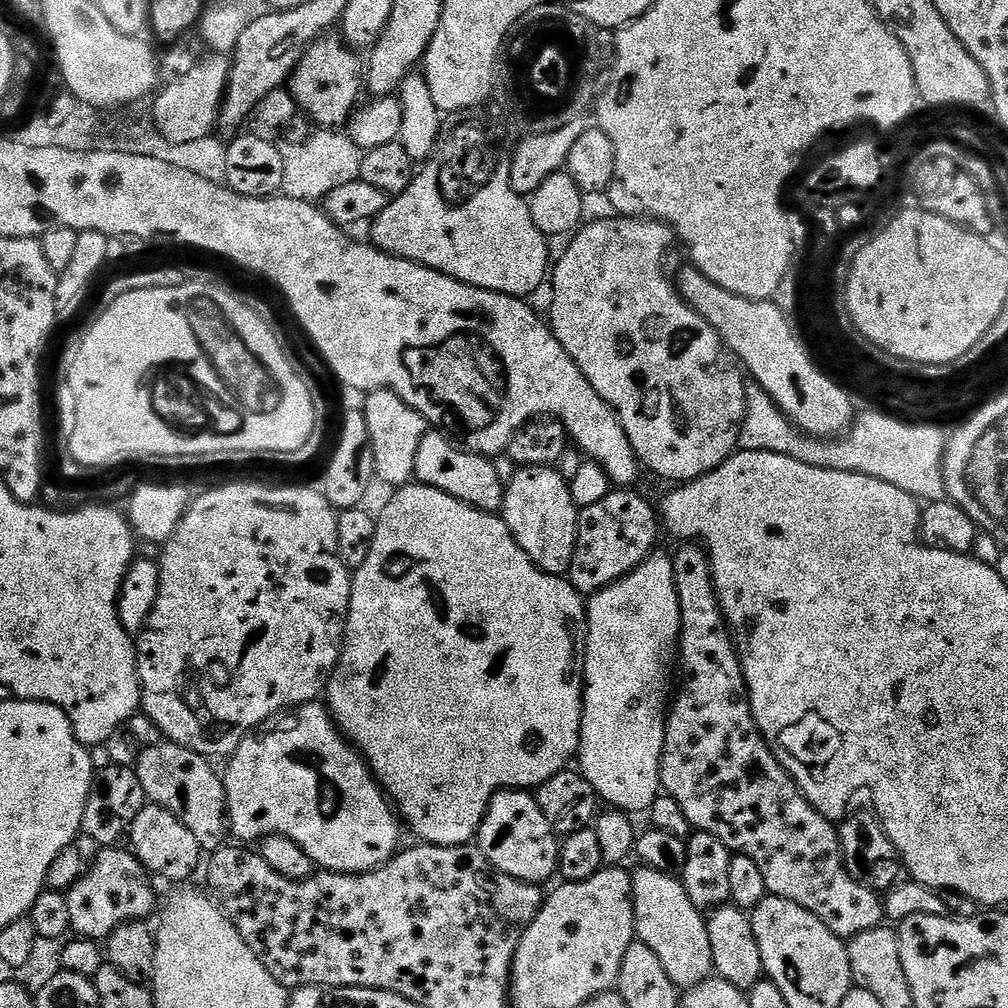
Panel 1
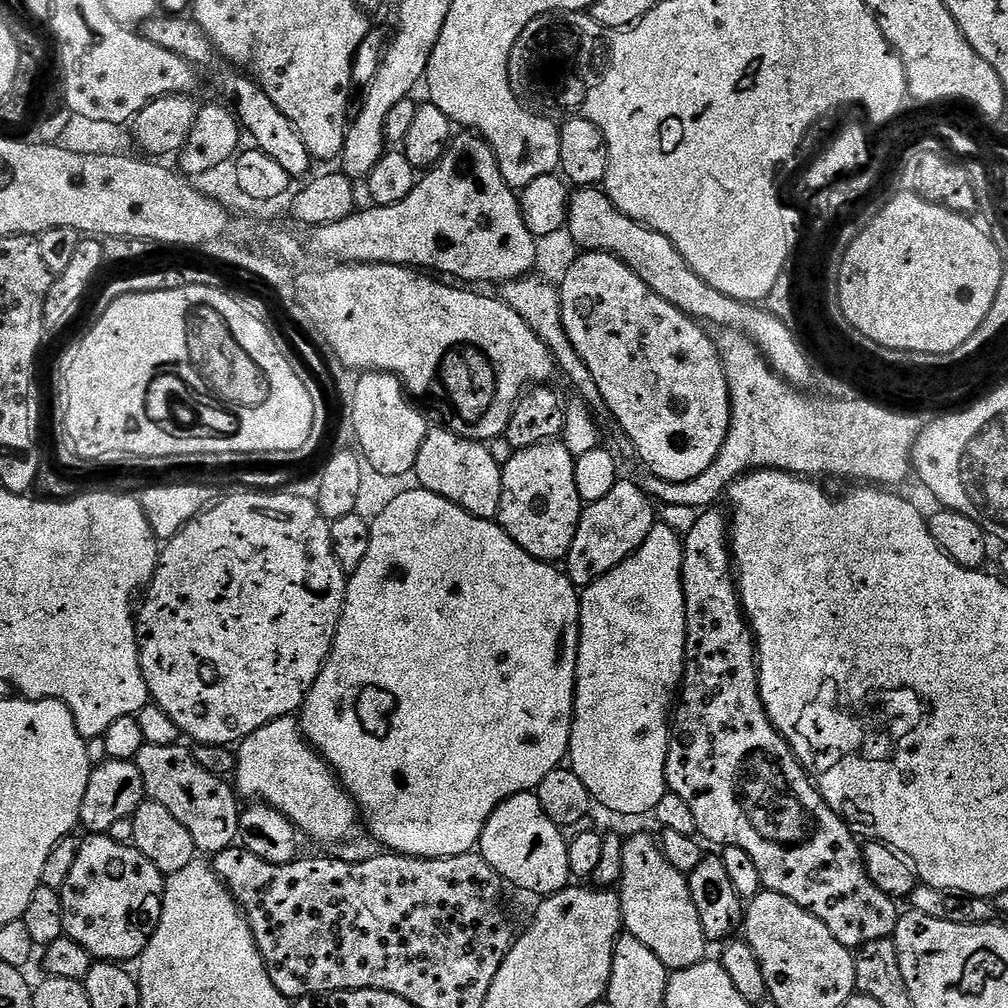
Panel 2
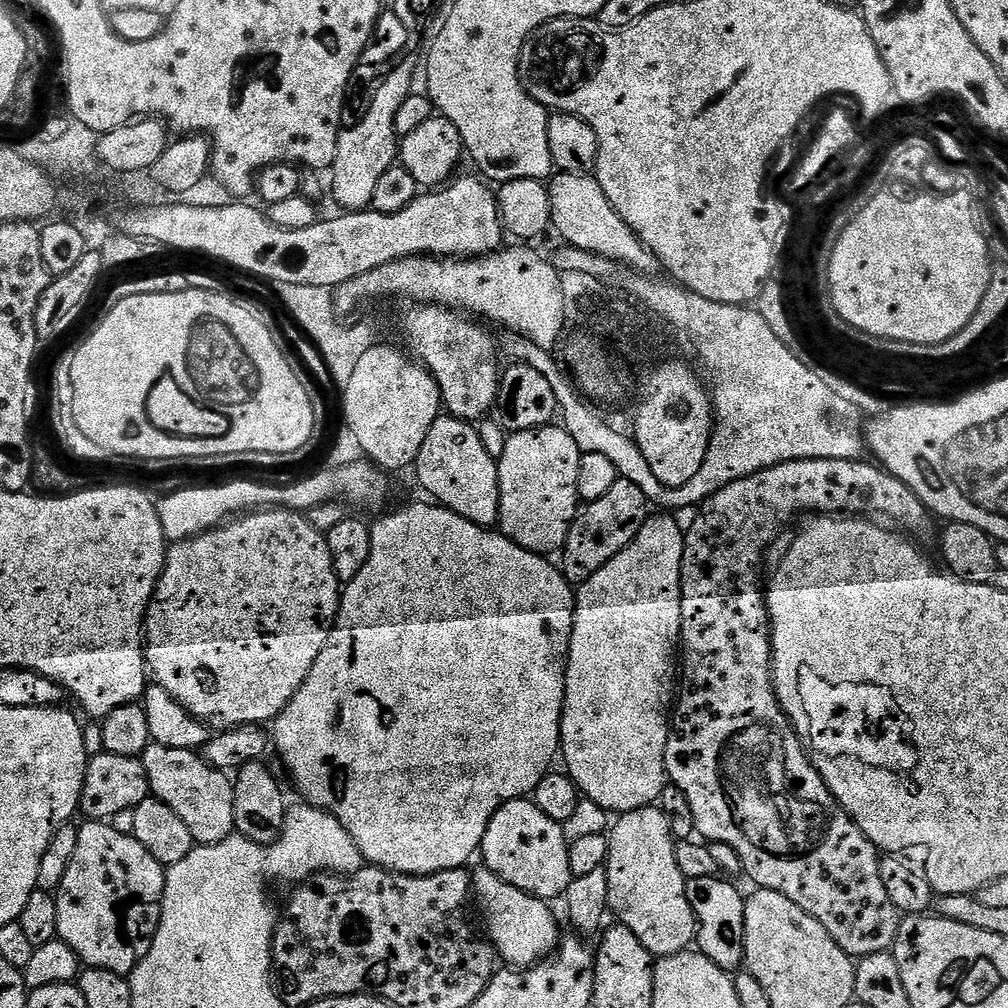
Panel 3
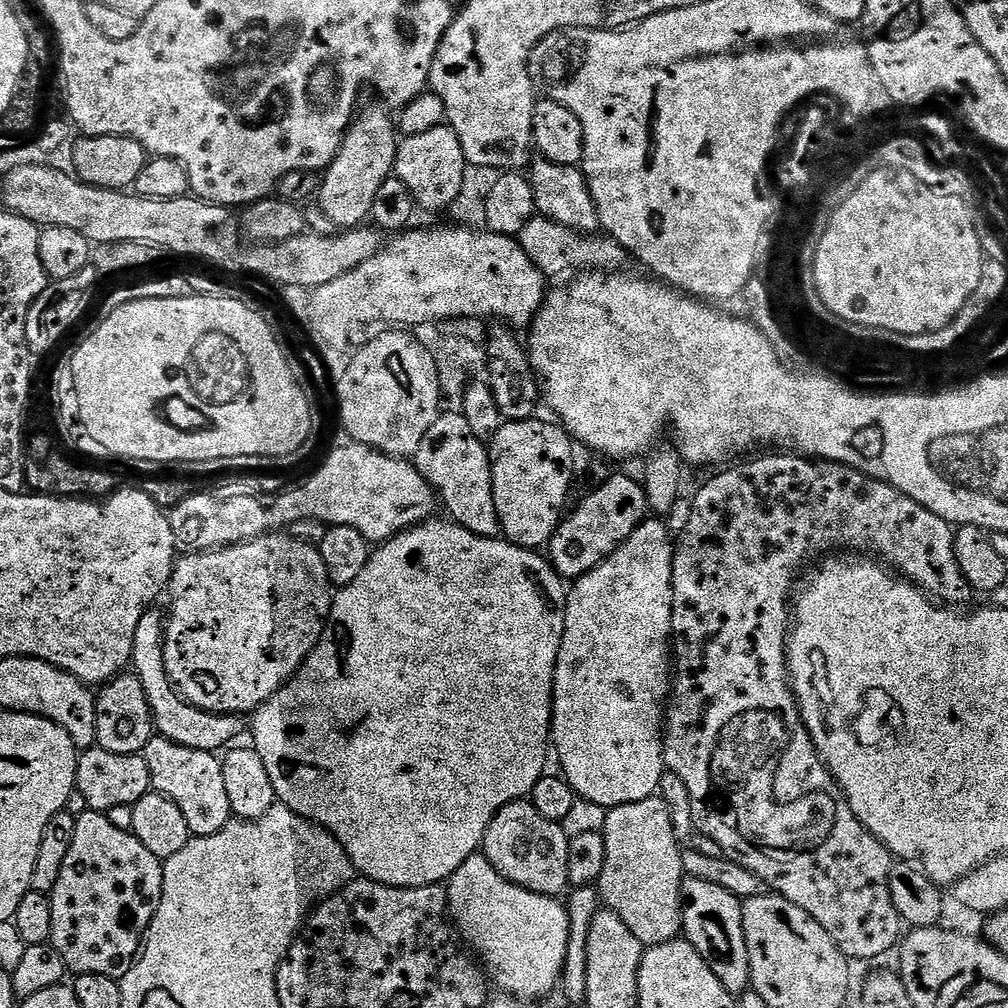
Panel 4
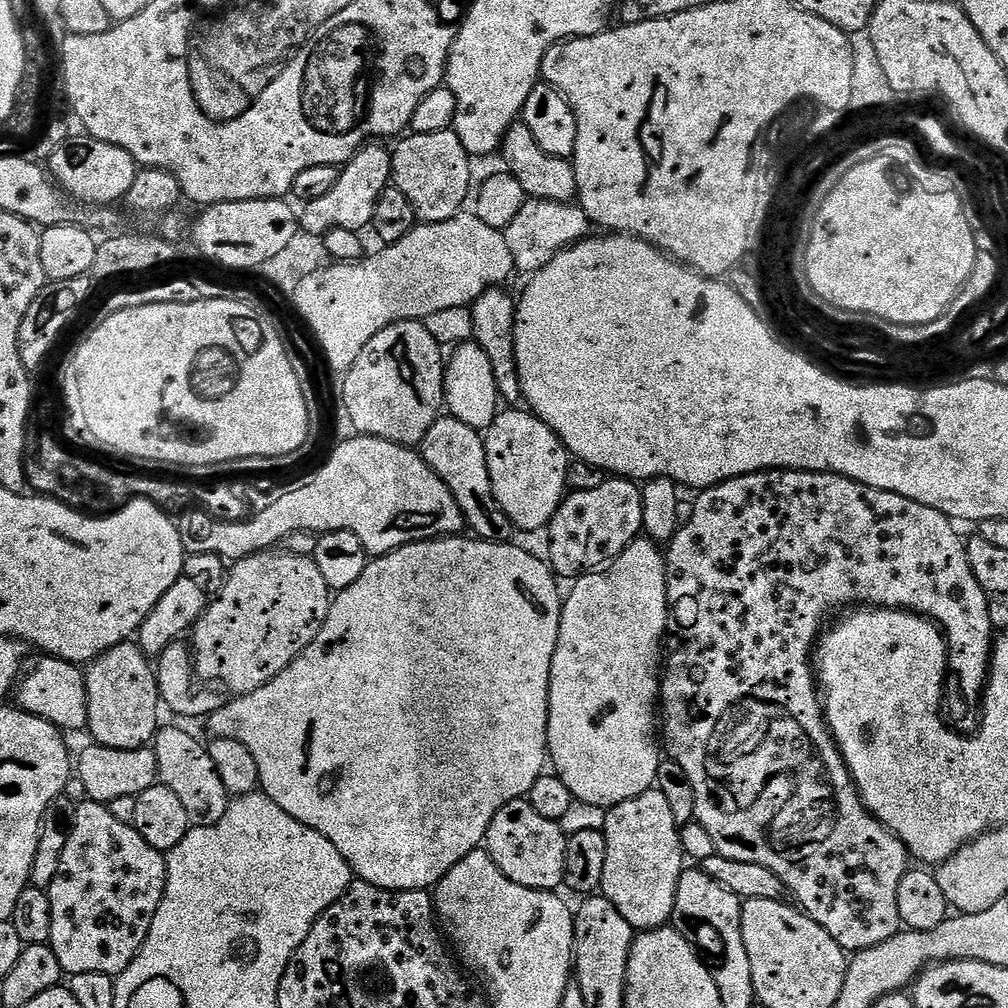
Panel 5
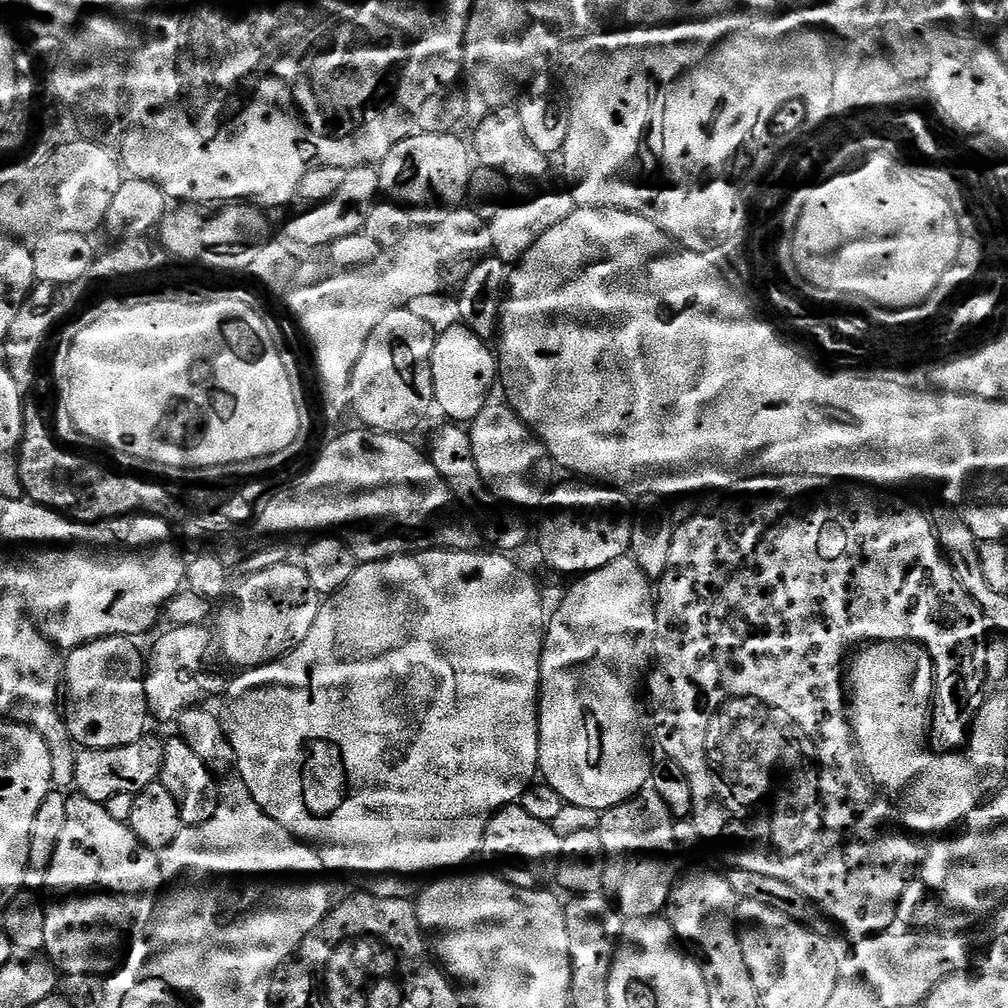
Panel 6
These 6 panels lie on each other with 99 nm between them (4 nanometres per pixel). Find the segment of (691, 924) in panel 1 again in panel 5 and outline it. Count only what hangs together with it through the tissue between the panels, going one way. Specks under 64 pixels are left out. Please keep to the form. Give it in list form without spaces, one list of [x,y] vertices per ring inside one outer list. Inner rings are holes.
[[[653,786],[638,798],[630,798],[607,809],[602,823],[606,838],[606,867],[602,869],[599,891],[630,922],[634,930],[649,932],[672,920],[678,882],[686,870],[686,857],[680,845],[681,825],[670,811],[662,790]]]

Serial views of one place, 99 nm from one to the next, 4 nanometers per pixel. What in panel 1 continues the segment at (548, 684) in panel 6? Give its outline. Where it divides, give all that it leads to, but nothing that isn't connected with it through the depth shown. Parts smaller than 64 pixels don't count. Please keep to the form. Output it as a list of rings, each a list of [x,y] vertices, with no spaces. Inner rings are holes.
[[[653,551],[635,570],[626,574],[621,580],[616,580],[600,592],[591,593],[587,597],[588,609],[588,641],[586,642],[586,658],[584,659],[584,709],[582,710],[582,730],[580,731],[580,750],[578,753],[578,770],[594,786],[597,797],[604,800],[609,809],[619,810],[625,814],[647,813],[657,796],[661,795],[660,763],[664,753],[664,735],[668,725],[670,711],[670,692],[668,687],[672,684],[672,667],[678,664],[678,649],[680,646],[680,603],[678,590],[674,586],[674,566],[669,553]]]

